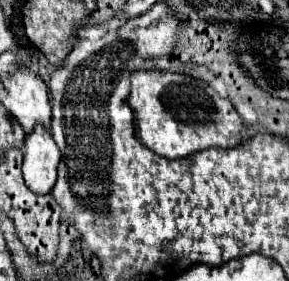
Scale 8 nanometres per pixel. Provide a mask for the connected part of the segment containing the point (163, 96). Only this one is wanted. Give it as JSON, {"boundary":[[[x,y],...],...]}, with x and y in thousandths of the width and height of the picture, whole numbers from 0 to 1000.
{"boundary":[[[519,246],[464,253],[450,288],[457,288],[457,324],[450,324],[443,367],[471,416],[471,488],[498,516],[512,516],[512,530],[526,530],[533,544],[581,566],[637,566],[727,523],[796,530],[837,509],[837,488],[830,488],[844,452],[837,416],[824,409],[824,395],[810,388],[789,345],[768,345],[747,317],[734,317],[706,288],[657,267],[630,267],[630,260],[581,260],[581,253],[567,260],[567,253],[519,253]]]}

